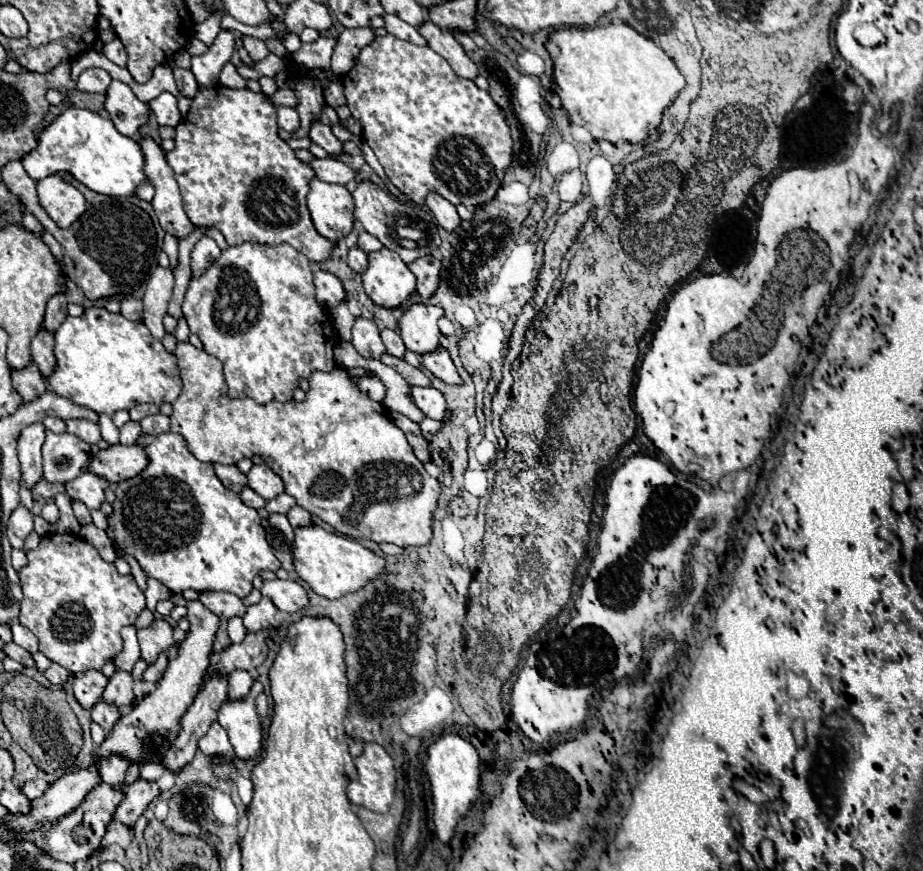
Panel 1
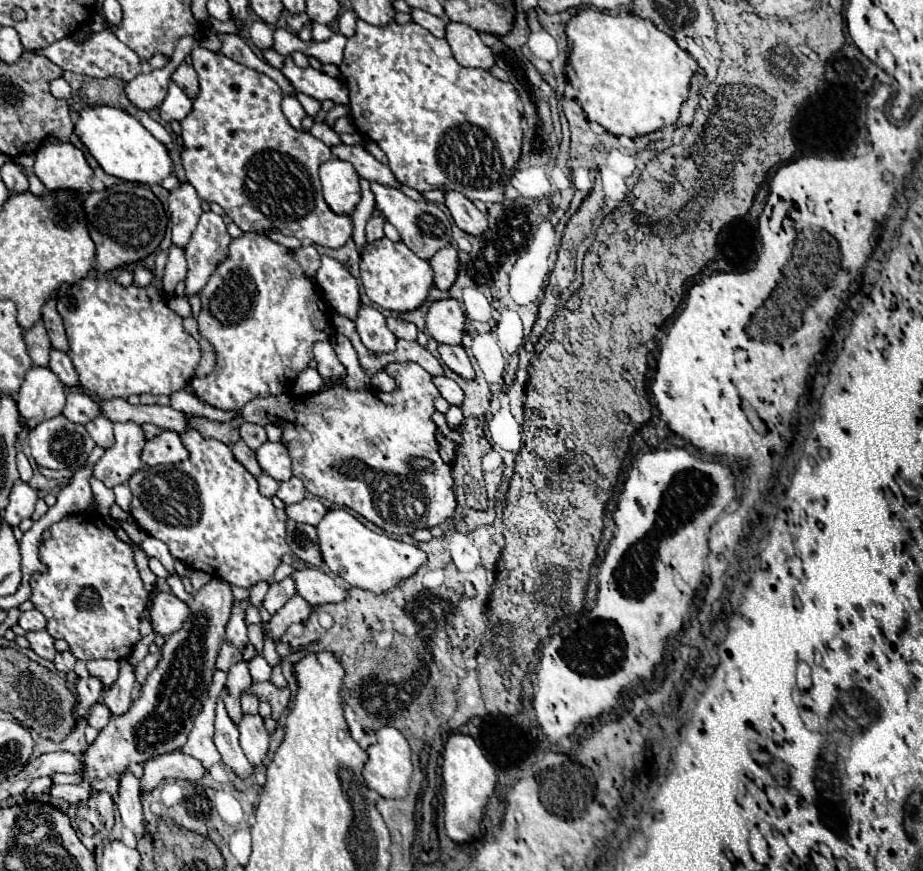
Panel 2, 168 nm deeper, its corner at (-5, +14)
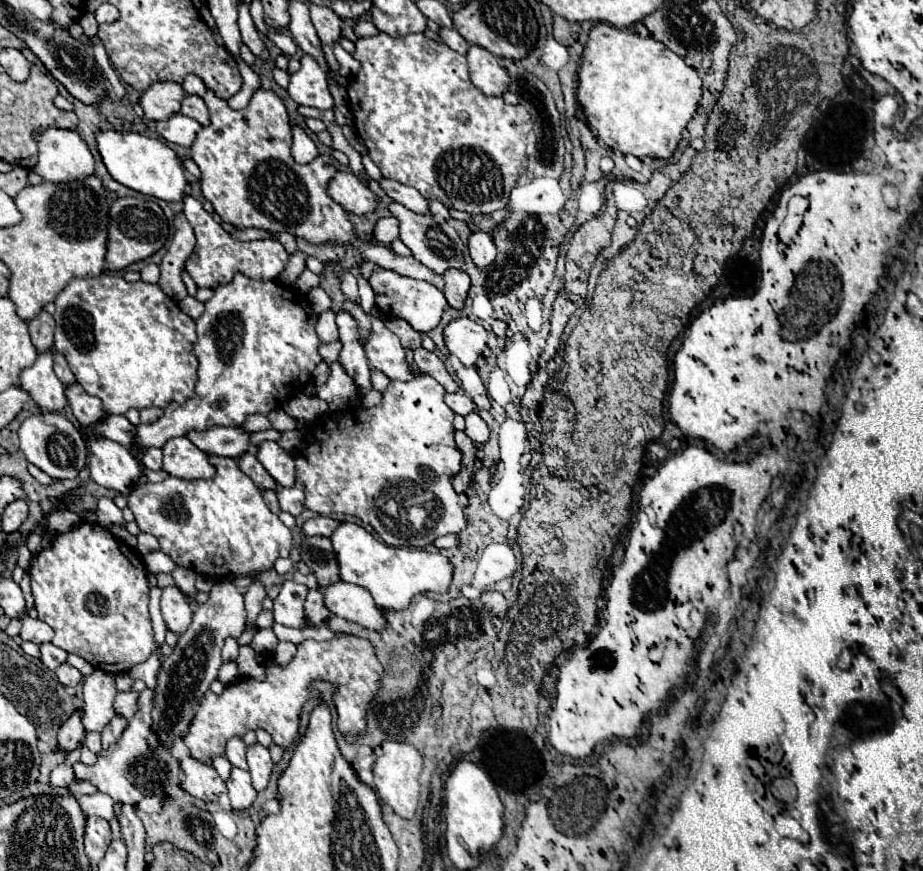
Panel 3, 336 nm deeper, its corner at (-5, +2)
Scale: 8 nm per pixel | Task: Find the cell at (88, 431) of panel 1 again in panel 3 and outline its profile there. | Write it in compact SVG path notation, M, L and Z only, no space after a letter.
M91 439L89 445L89 473L91 479L107 489L129 493L133 481L143 473L143 465L129 455L129 451L109 439Z

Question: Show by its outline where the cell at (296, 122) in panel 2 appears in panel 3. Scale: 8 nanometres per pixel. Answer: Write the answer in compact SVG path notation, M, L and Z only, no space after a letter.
M295 123L293 125L293 147L291 147L291 155L297 163L309 163L313 161L313 157L319 155L317 145L311 141L311 137L305 133L305 129Z

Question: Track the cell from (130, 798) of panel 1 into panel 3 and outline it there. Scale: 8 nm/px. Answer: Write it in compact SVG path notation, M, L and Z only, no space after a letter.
M185 757L179 761L181 765L181 789L199 797L203 801L217 801L219 795L227 793L225 781L215 773L211 765L197 761L195 757Z

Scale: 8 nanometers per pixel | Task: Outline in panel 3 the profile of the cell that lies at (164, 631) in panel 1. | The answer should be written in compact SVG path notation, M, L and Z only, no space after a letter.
M173 585L165 587L161 595L161 613L169 631L181 635L191 625L191 605L185 601L183 593Z

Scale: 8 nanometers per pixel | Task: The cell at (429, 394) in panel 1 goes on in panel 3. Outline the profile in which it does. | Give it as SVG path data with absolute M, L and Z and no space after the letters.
M447 393L445 403L457 413L457 415L467 415L473 411L473 401L465 393Z

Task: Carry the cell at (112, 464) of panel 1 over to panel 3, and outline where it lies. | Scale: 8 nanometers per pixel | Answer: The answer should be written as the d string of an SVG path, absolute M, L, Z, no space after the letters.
M175 437L163 447L163 471L179 479L209 479L213 467L207 461L207 453L199 451L189 439Z

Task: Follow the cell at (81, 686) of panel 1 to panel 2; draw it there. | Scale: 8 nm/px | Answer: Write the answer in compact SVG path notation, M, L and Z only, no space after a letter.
M85 677L85 679L79 679L77 681L77 703L73 707L73 717L79 721L87 715L87 711L97 703L101 701L101 693L103 693L103 687L101 687L101 681L95 679L95 677Z

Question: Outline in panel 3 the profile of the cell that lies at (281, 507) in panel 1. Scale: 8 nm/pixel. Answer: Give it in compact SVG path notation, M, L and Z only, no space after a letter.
M285 487L285 489L279 491L277 497L279 497L279 505L281 505L283 511L291 513L293 517L301 515L301 511L305 507L305 493L301 489L297 489L297 487Z

